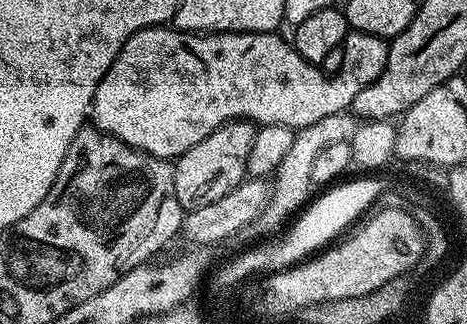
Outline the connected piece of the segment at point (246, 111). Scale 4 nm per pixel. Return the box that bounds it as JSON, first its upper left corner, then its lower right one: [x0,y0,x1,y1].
[90,25,388,161]

